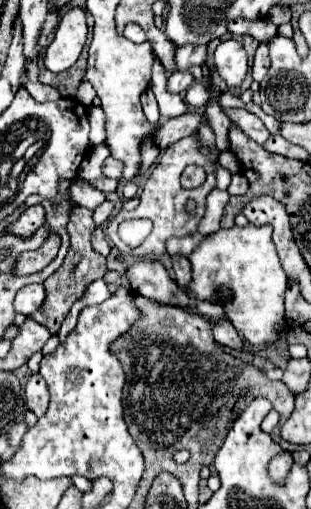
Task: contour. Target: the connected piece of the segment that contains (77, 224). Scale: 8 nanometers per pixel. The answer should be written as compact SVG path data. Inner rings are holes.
M76 206L72 210L72 214L70 214L68 224L66 224L66 230L68 230L68 236L70 236L70 250L68 250L68 254L64 258L64 264L50 278L46 278L46 282L44 282L44 288L46 288L44 306L36 314L32 314L32 318L38 324L46 324L46 328L50 332L58 332L60 330L62 320L70 312L70 306L74 304L74 300L78 300L82 296L86 284L92 282L92 280L102 278L102 274L106 272L106 258L96 254L92 250L92 246L90 246L90 236L92 236L94 228L96 228L96 224L92 220L92 210Z

